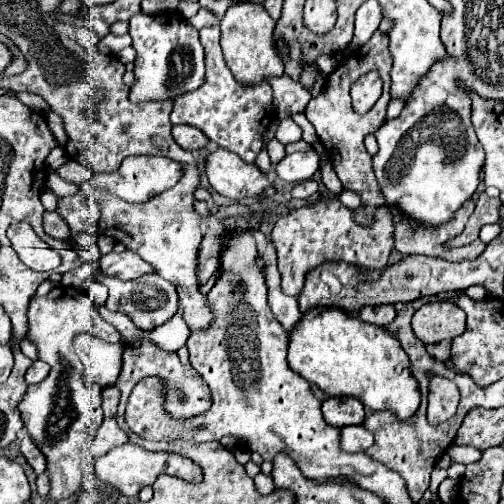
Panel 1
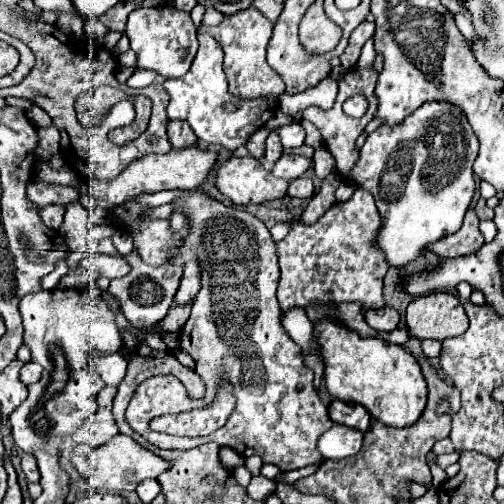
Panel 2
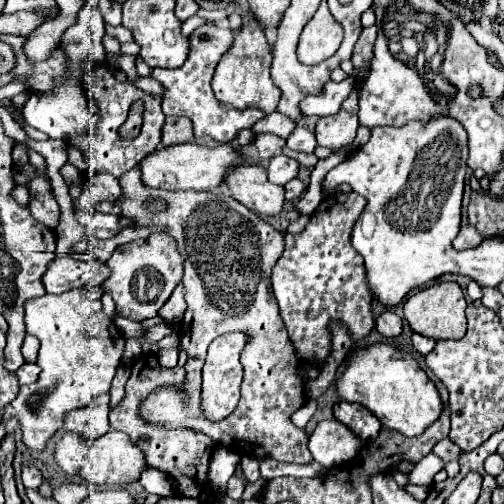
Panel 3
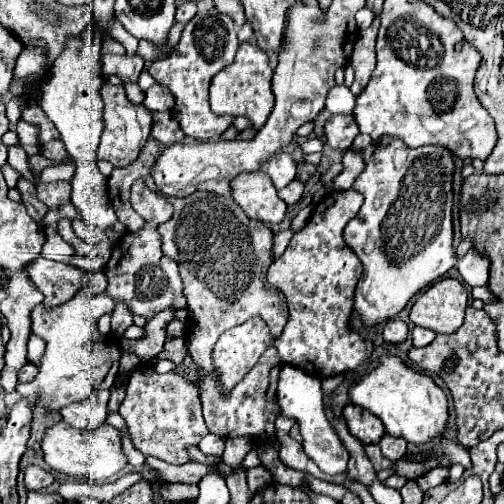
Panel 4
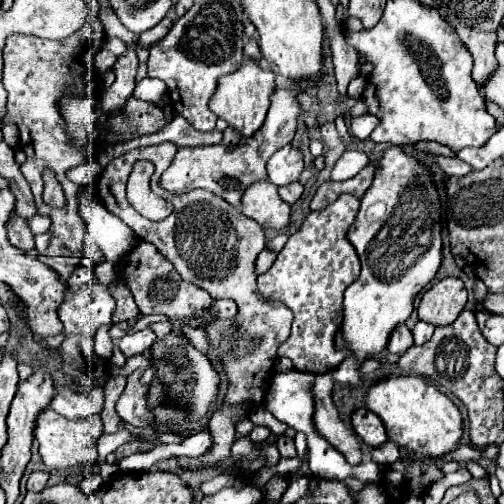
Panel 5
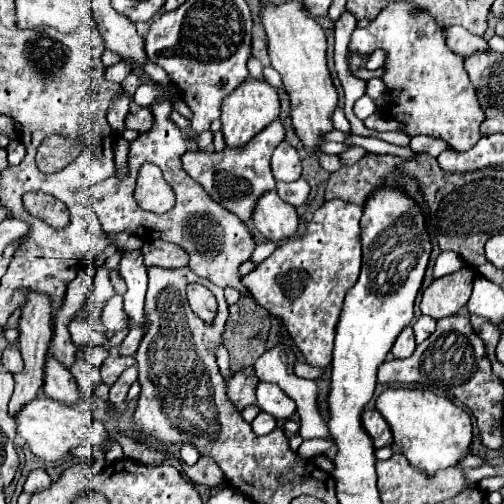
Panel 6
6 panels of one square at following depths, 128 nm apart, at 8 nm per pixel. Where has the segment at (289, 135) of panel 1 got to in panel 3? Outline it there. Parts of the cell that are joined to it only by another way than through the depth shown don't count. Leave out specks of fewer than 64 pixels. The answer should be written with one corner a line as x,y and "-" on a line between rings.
296,126
294,132
286,138
286,146
292,148
292,150
310,154
310,152
314,152
314,148
316,148
316,138
314,138
314,134
312,134
310,130

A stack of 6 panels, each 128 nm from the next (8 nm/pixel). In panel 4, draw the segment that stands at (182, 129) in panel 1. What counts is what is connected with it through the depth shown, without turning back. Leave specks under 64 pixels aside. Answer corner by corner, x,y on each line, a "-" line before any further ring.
154,112
152,138
162,142
164,146
170,146
170,144
182,142
186,138
186,134
182,132
182,128
172,112

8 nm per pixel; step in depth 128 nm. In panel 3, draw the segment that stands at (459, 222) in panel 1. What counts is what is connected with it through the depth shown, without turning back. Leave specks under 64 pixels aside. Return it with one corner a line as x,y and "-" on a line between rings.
464,224
464,226
460,228
460,234
454,238
452,246
454,246
456,250
468,250
468,248
476,248
482,240
484,240
482,234
476,232
476,228
474,228
472,224

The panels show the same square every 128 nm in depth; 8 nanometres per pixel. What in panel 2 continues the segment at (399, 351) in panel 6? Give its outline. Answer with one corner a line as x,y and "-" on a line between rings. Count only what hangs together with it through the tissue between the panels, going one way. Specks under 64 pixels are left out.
384,306
380,310
366,310
364,320
366,320
368,326
372,326
378,332
390,332
390,330
394,330
398,326
400,316
398,316
398,312
394,308

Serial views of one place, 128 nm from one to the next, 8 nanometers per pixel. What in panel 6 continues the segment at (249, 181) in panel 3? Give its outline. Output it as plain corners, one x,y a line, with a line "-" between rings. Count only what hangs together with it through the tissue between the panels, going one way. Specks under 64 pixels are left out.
272,190
258,198
254,212
252,212
254,226
272,242
286,240
296,234
298,228
298,214
296,208

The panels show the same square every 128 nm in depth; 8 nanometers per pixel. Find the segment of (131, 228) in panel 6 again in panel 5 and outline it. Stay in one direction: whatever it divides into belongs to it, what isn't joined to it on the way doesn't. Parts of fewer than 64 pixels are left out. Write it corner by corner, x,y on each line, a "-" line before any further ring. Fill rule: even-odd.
170,142
146,146
130,150
118,158
114,158
106,172
100,174
98,180
98,196
104,200
106,208
110,212
116,212
120,220
124,220
136,236
142,240
152,242
160,254
170,260
180,274
182,280
192,282
194,286
206,290
212,298
230,298
238,306
238,316
234,320
234,326
238,332
231,336
234,344
231,350
220,358
224,374
228,378
228,390
224,394
226,404
234,406
260,406
264,402
264,394
268,390
268,374
272,374
274,360
268,354
276,354
278,346
284,342
284,338
290,336
290,324
292,324
292,310
276,300
266,300
256,286
256,258
266,246
266,236
260,224
246,218
236,206
228,204
224,198
208,192
208,190
192,190
188,194
173,195
158,186
158,178
172,162
172,156
176,154
176,146
-
138,160
150,160
156,170
152,174
152,190
157,195
174,204
174,212
170,218
162,222
152,222
144,216
138,216
132,206
126,200
126,180
132,172
132,166

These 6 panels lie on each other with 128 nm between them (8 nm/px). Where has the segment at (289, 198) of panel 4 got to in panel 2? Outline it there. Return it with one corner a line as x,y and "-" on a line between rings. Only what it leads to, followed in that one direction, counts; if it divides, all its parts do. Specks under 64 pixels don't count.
296,178
288,186
288,196
290,198
308,200
308,198
312,198
312,194
314,194
314,182
310,178

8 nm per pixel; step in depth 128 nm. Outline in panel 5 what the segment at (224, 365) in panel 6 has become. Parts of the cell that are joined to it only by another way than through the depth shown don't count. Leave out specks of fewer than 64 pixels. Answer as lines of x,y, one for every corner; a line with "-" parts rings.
184,325
182,327
182,332
190,337
191,342
199,351
206,353
211,347
211,344
208,342
206,336
206,332
204,332
203,329
192,328
190,326

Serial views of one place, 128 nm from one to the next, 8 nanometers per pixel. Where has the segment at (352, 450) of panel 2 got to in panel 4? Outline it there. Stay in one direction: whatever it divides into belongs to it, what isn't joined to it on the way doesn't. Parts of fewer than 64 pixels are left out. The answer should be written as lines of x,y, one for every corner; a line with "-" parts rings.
286,364
280,372
280,382
278,382
278,402
282,408
282,414
288,418
296,418
300,424
300,434
304,438
304,452
308,454
308,458
312,458
318,468
326,474
340,474
346,472
346,464
348,464
348,450
346,446
340,442
340,436
336,434
334,426
330,424
330,420
324,414
322,408
322,388
320,388
320,380
314,376
308,376
306,372
302,372
296,366

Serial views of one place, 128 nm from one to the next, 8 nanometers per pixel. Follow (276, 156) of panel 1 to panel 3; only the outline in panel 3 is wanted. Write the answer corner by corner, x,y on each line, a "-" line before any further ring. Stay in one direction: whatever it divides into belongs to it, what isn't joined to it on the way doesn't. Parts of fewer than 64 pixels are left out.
256,134
256,140
254,140
254,146
258,148
260,158
264,162
270,160
274,154
278,154
284,148
284,144
286,144
286,140
280,136
274,136
274,134

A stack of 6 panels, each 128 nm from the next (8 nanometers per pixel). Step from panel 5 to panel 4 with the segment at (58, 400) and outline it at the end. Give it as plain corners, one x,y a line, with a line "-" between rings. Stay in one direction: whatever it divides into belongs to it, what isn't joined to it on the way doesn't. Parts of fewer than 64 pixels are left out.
110,390
94,391
88,400
62,408
62,420
80,430
96,430
107,418
108,398

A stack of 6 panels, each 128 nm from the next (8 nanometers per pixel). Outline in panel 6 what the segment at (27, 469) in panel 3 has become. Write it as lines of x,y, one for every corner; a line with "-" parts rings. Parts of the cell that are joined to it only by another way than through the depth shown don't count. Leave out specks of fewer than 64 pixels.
32,470
26,478
26,484
24,484
24,492
28,494
34,494
34,492
40,492
40,490
46,490
48,486
52,484
50,476
46,474
46,470

